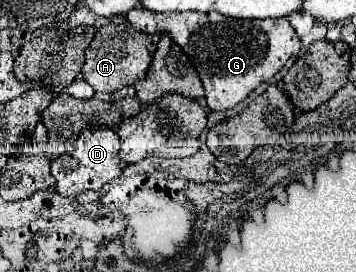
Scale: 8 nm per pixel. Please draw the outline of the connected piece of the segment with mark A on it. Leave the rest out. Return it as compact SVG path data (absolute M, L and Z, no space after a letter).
M121 20L111 22L95 34L95 40L85 50L85 64L81 72L97 92L117 92L145 78L157 42L159 34L143 34L135 28L129 28L129 24L123 24Z

